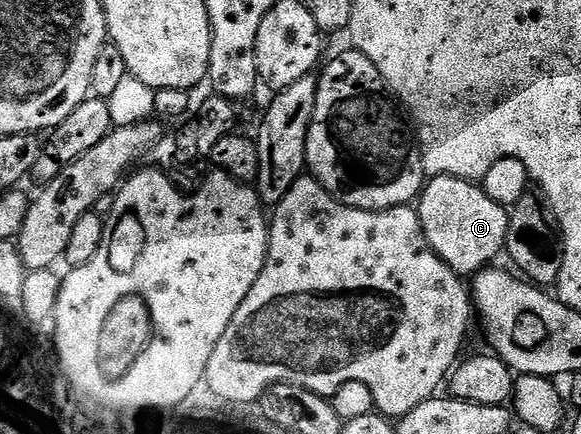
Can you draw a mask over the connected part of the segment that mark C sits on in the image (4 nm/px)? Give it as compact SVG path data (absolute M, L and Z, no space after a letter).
M434 177L421 191L419 212L427 243L437 252L439 259L455 272L462 275L476 275L482 269L492 266L497 256L502 256L507 239L510 210L495 203L495 199L485 194L480 184L464 181L458 177Z

